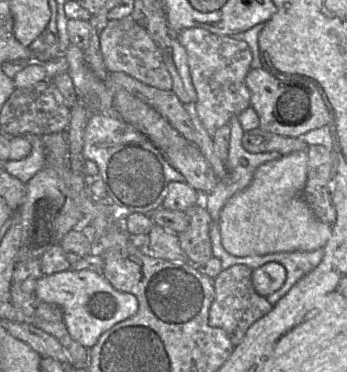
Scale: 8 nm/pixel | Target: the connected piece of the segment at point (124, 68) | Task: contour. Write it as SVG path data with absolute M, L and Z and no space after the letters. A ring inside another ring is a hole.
M131 16L110 20L100 36L105 66L109 73L124 72L139 81L162 90L172 90L173 80L162 54L146 28Z

